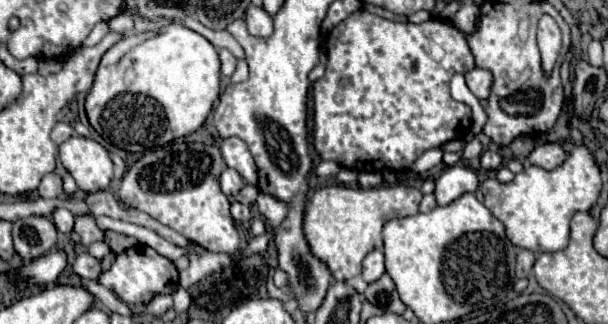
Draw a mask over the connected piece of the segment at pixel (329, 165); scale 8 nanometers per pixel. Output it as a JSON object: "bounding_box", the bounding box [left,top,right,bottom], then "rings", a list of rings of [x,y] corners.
{"bounding_box":[315,161,341,176],"rings":[[[321,161],[315,171],[319,176],[336,176],[341,166],[334,161]]]}

